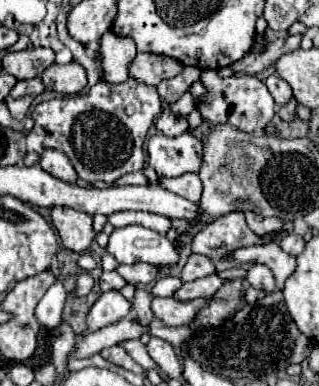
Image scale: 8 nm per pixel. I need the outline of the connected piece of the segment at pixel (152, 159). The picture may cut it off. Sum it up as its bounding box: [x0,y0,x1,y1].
[147,132,201,178]

